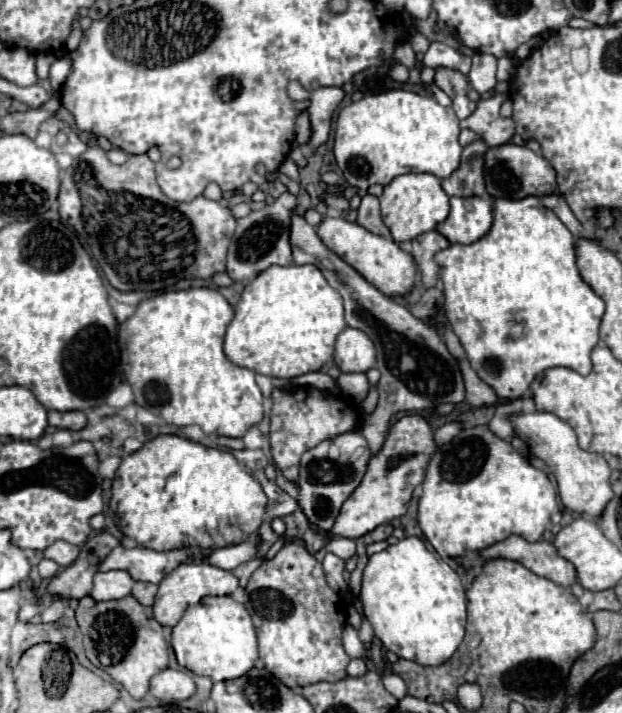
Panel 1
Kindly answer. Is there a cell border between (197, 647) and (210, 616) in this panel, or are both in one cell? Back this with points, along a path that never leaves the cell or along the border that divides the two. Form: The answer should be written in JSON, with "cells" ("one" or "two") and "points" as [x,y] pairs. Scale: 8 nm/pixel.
{"cells":"one","points":[[218,635]]}

